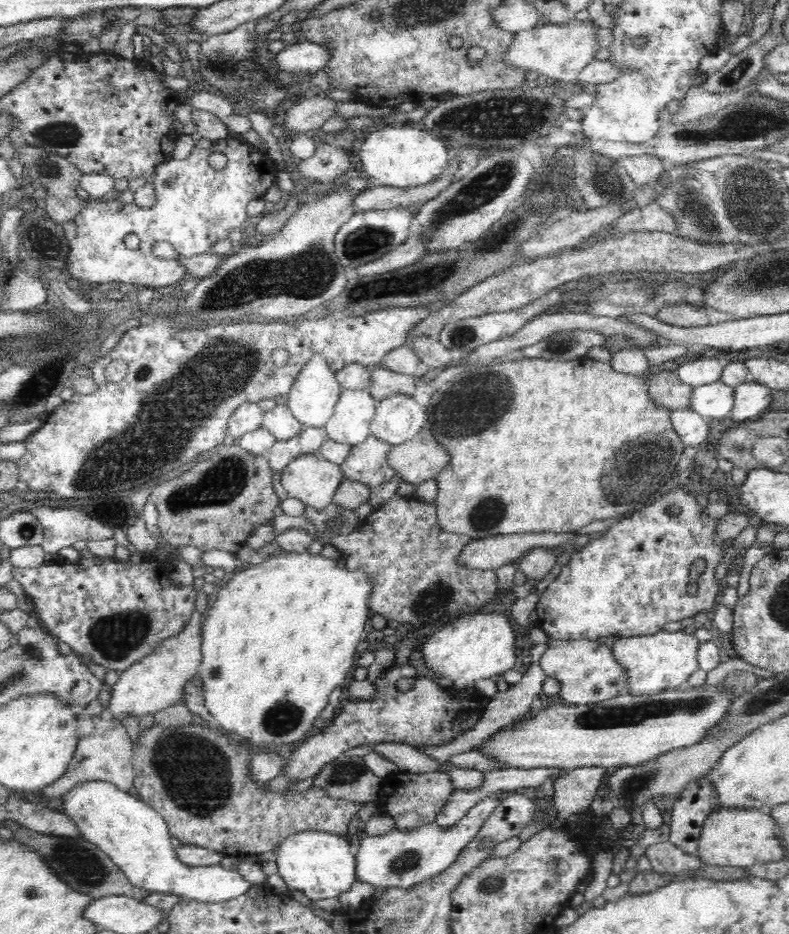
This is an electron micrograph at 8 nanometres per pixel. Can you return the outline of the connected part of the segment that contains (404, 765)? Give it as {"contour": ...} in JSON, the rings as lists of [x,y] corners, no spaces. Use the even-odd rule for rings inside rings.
{"contour":[[[383,742],[372,745],[375,748],[374,752],[394,762],[400,770],[405,772],[420,774],[438,771],[442,763],[406,743]]]}

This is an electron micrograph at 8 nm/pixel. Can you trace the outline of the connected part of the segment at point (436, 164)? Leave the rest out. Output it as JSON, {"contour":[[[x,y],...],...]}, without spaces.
{"contour":[[[413,123],[376,128],[367,136],[358,154],[362,158],[364,175],[367,175],[364,178],[370,176],[370,182],[400,188],[417,187],[436,180],[447,168],[451,157],[446,140]]]}

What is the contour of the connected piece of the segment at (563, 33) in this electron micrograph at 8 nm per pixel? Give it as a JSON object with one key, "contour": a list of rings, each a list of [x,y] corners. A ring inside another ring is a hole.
{"contour":[[[576,19],[570,20],[568,24],[548,24],[539,28],[531,28],[514,33],[514,40],[511,41],[510,48],[502,58],[506,66],[514,67],[514,70],[526,71],[534,70],[543,75],[544,82],[551,83],[559,81],[564,83],[576,83],[579,80],[580,72],[590,61],[593,61],[596,52],[600,50],[598,36],[596,36],[598,25],[590,19],[590,22],[580,22]]]}

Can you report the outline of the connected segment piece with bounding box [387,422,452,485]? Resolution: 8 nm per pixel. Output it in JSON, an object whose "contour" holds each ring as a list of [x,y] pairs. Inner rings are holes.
{"contour":[[[427,422],[415,438],[393,445],[387,456],[387,464],[404,481],[419,485],[435,479],[451,462],[450,458],[450,452],[434,439],[431,426]]]}

